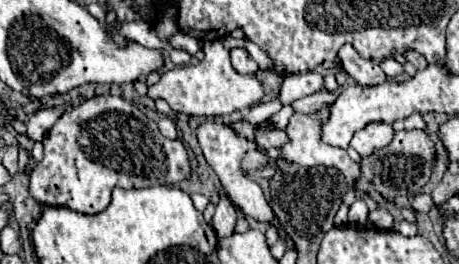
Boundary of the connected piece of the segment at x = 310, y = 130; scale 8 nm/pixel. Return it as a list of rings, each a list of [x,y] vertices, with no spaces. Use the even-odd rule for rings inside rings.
[[[321,108],[313,114],[295,114],[287,126],[291,142],[281,148],[281,154],[301,166],[337,168],[347,178],[355,180],[359,176],[357,162],[353,162],[343,148],[321,142],[319,124],[323,124],[323,120],[327,120],[327,108]]]

